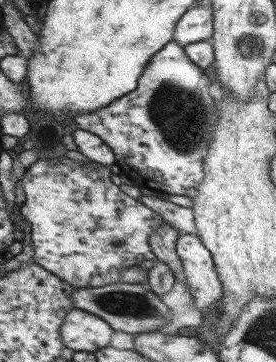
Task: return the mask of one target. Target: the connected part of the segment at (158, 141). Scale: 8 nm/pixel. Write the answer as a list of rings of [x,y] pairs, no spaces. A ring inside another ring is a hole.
[[[171,41],[153,59],[153,67],[145,71],[145,79],[141,79],[141,87],[137,86],[133,95],[73,118],[79,129],[100,136],[112,148],[116,154],[115,171],[126,173],[134,185],[187,196],[206,177],[205,157],[220,119],[215,99],[209,95],[209,85],[209,77],[192,62],[185,47]]]

